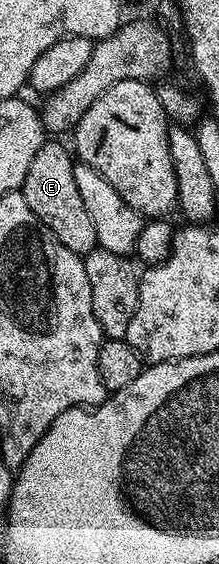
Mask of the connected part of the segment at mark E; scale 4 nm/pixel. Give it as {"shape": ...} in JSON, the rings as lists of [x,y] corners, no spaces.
{"shape":[[[45,141],[34,153],[34,161],[30,161],[30,169],[26,173],[26,181],[22,193],[26,197],[26,205],[43,223],[78,256],[85,256],[89,251],[97,250],[94,221],[90,221],[90,213],[86,213],[86,205],[82,205],[82,197],[78,194],[78,184],[74,182],[74,155],[60,144],[60,141]]]}

